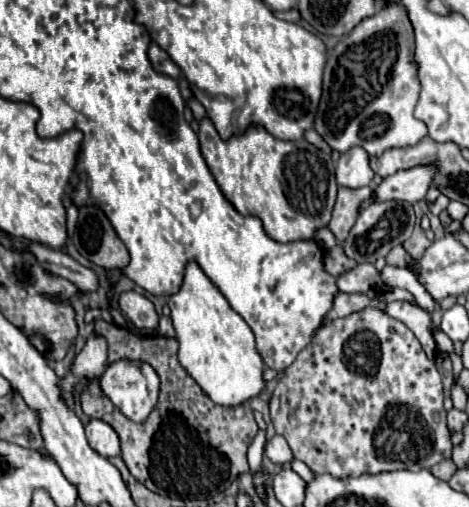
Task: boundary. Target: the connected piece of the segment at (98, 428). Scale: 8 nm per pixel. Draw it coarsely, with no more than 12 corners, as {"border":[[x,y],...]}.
{"border":[[91,420],[85,434],[101,456],[121,454],[119,436],[107,422]]}

